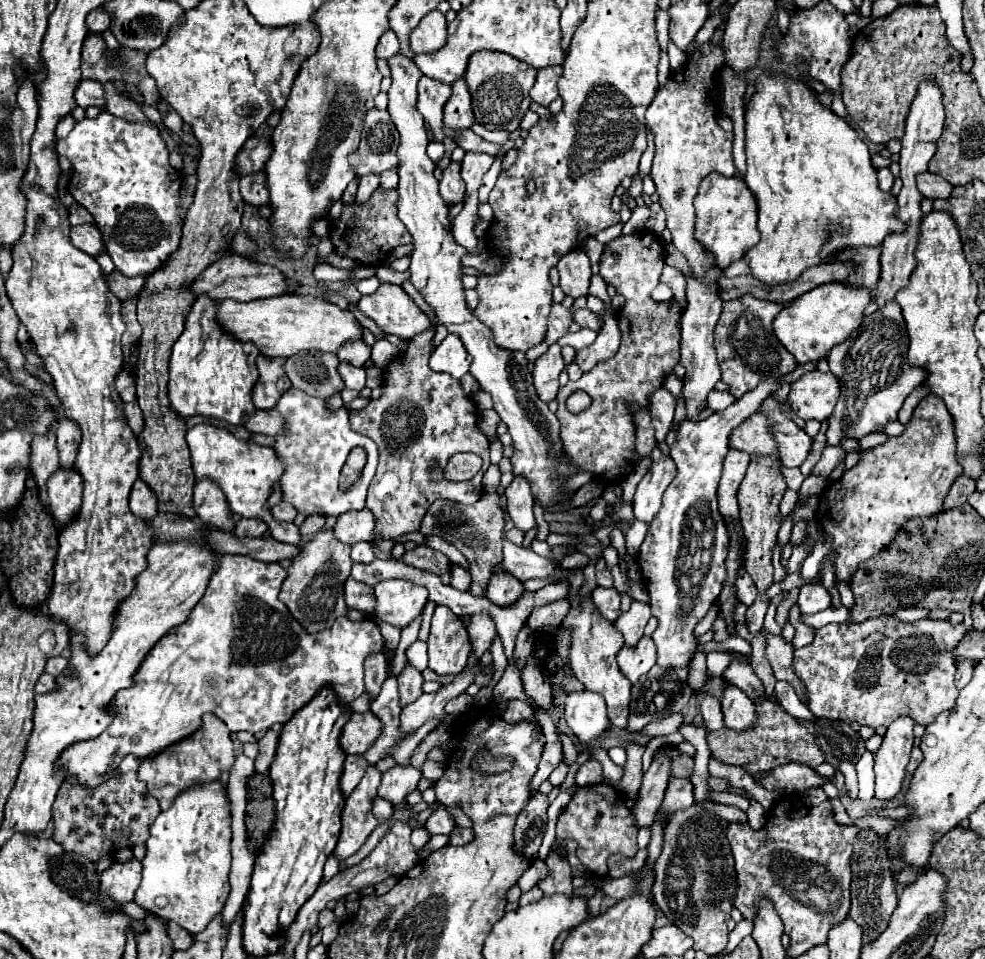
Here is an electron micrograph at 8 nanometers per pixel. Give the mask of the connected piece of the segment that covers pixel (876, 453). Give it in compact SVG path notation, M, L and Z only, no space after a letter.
M926 396L916 406L902 436L862 452L860 462L852 470L844 470L840 480L830 482L822 492L816 520L822 532L832 538L832 546L820 566L824 568L832 558L836 582L850 584L858 564L888 548L908 520L940 514L944 498L960 474L954 424L946 404L938 396Z

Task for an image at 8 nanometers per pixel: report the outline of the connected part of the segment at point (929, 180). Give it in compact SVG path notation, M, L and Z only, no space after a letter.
M922 172L916 176L916 184L918 184L918 190L922 192L924 198L930 198L930 200L936 200L936 198L950 198L954 186L946 180L942 180L942 176L938 174L932 174L932 172Z

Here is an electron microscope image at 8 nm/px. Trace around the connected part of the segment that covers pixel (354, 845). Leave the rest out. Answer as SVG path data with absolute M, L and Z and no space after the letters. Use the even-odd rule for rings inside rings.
M368 768L366 776L354 788L354 792L346 798L346 808L342 810L342 832L336 844L336 858L344 860L352 856L378 826L378 820L372 814L376 790L380 786L380 772L376 768Z

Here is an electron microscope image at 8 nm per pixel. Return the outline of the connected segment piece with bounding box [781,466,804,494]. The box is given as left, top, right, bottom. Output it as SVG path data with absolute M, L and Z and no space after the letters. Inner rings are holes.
M781 466L782 476L784 476L784 480L786 480L786 484L788 484L788 488L790 490L795 490L800 494L800 486L804 482L804 476L800 474L800 470L798 468L794 468L794 470L790 470L790 468L786 468L785 466Z

